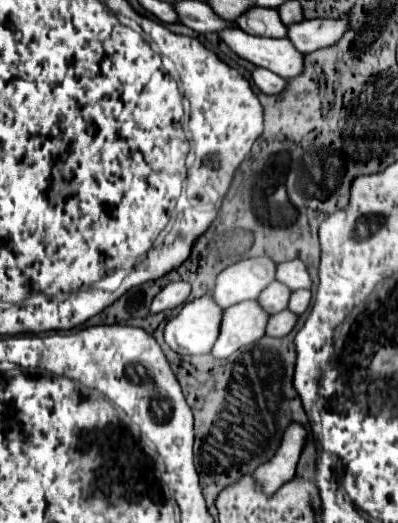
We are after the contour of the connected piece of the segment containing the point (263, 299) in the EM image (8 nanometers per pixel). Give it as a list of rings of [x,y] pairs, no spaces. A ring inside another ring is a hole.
[[[273,282],[273,284],[269,284],[269,286],[261,292],[259,302],[263,304],[265,312],[277,314],[277,312],[281,312],[281,310],[287,308],[289,298],[291,298],[291,290],[289,290],[285,284],[281,284],[281,282]]]

